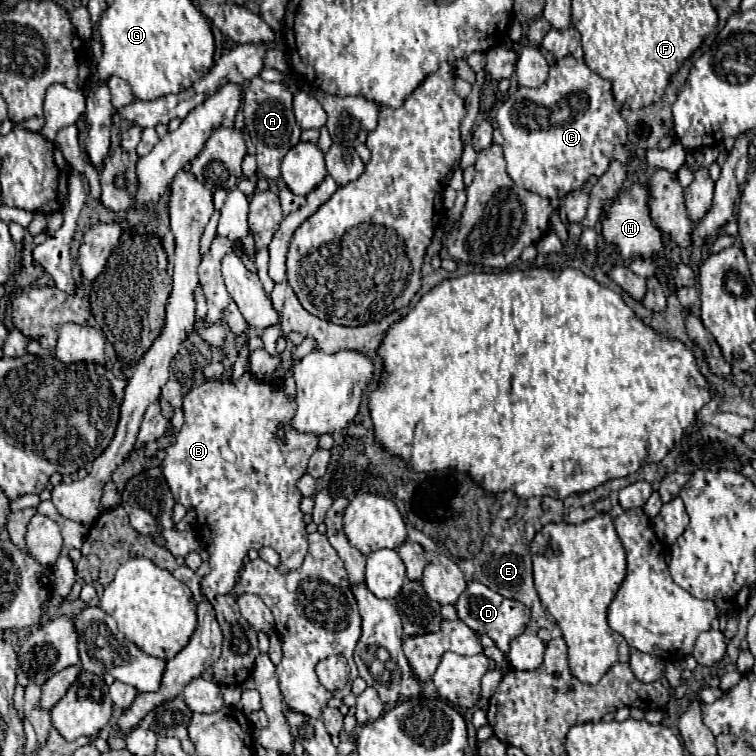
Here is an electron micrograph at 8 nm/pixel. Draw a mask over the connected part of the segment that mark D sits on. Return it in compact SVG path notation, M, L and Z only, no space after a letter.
M470 581L468 583L466 593L462 593L462 597L456 603L456 609L458 609L460 621L464 621L478 635L492 637L496 641L498 649L502 649L504 653L508 651L510 641L514 637L518 637L526 629L526 625L530 621L530 609L524 603L520 603L516 599L506 599L500 593L488 589L486 585L482 585L478 581Z

